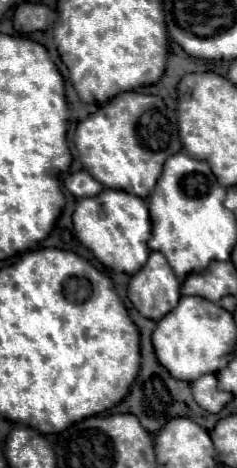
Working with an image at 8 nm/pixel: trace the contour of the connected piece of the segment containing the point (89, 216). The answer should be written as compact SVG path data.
M105 188L97 198L81 198L77 200L73 212L73 228L83 246L87 246L95 258L115 270L125 274L135 274L145 266L149 258L147 240L151 238L151 222L147 202L123 190L109 190Z

